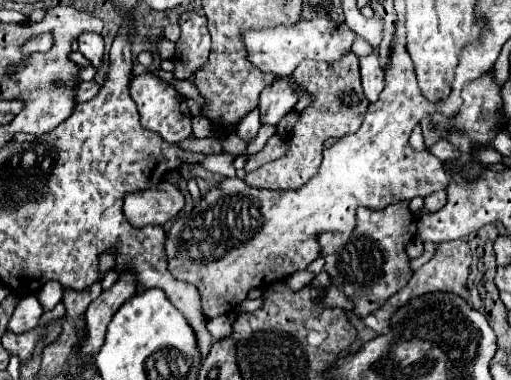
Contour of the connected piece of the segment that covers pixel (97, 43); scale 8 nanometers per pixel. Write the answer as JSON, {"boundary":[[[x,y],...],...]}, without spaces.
{"boundary":[[[81,34],[79,38],[79,52],[91,62],[91,66],[101,68],[101,58],[103,58],[103,38],[99,34]]]}

